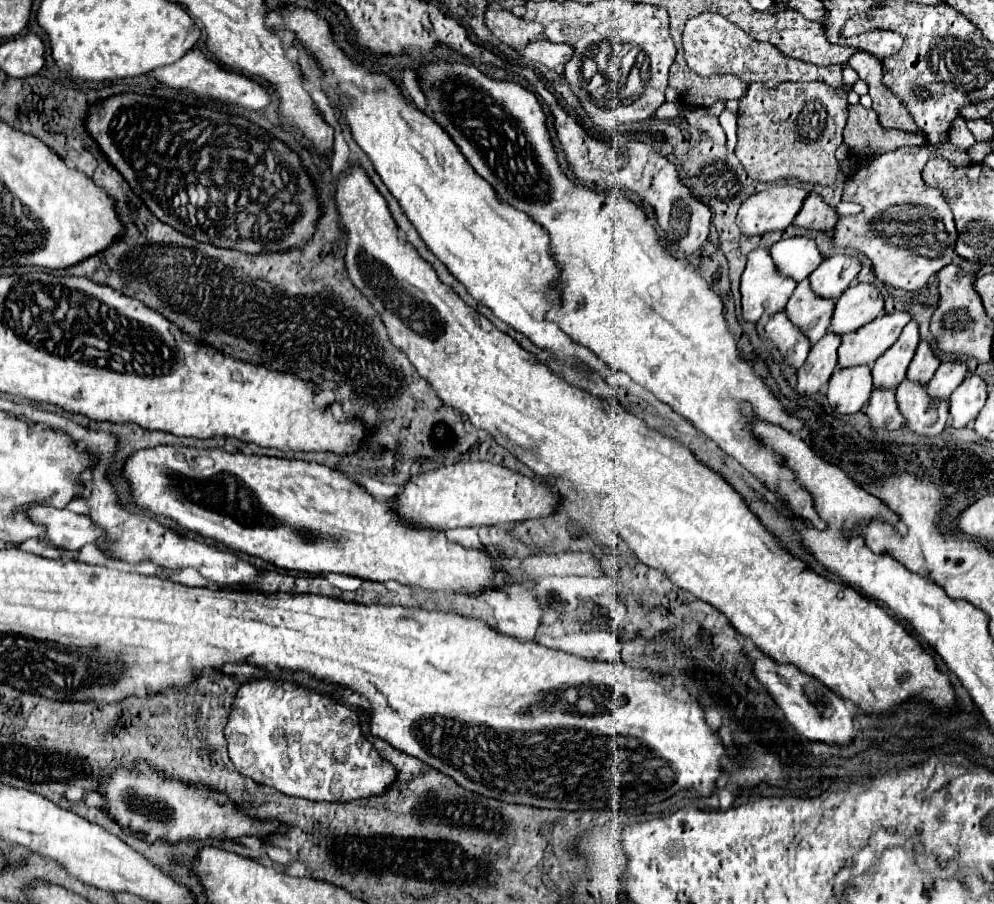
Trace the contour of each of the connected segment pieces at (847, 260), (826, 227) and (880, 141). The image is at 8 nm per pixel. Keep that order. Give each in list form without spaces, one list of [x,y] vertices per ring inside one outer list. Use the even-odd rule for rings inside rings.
[[[831,256],[809,276],[811,290],[821,298],[837,300],[861,270],[861,262],[851,256]]]
[[[813,192],[813,194],[809,194],[809,196],[805,198],[799,214],[797,214],[795,220],[793,220],[793,226],[829,232],[829,230],[833,230],[835,222],[837,222],[835,208],[827,206],[827,204]]]
[[[847,106],[847,126],[843,142],[857,160],[859,166],[871,164],[885,152],[903,148],[903,146],[927,146],[925,134],[903,132],[893,128],[883,128],[877,114],[865,110],[863,106]],[[869,150],[869,154],[863,154]]]

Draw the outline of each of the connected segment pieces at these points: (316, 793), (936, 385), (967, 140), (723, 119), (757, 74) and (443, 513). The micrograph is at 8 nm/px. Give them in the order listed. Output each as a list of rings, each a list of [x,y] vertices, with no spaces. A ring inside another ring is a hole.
[[[251,680],[241,686],[225,726],[229,758],[235,768],[259,784],[271,786],[279,792],[301,796],[309,800],[345,802],[381,794],[395,780],[395,770],[387,764],[371,742],[365,742],[357,728],[357,716],[351,708],[335,704],[323,696],[309,696],[307,688],[275,680]]]
[[[941,362],[935,376],[927,384],[927,394],[933,400],[949,400],[951,392],[965,380],[967,368],[961,362]]]
[[[957,118],[953,120],[951,128],[949,128],[949,142],[953,142],[957,148],[961,150],[969,150],[971,146],[975,146],[975,138],[973,134],[969,132],[967,124],[965,124],[965,118]]]
[[[724,110],[719,116],[719,122],[726,133],[727,149],[729,152],[734,153],[737,143],[737,114]]]
[[[703,12],[699,16],[693,16],[683,30],[683,50],[685,50],[685,62],[695,74],[733,74],[741,78],[747,84],[759,82],[767,88],[775,88],[783,82],[825,82],[833,86],[835,90],[841,90],[843,86],[843,66],[817,66],[803,60],[795,60],[791,56],[785,56],[769,42],[753,41],[749,35],[715,12]]]
[[[457,462],[451,466],[411,476],[409,482],[403,484],[403,490],[391,500],[391,504],[393,512],[403,522],[415,524],[415,528],[449,530],[459,526],[491,526],[501,522],[517,522],[527,520],[529,516],[547,516],[549,512],[553,512],[553,500],[557,500],[557,496],[549,496],[549,488],[529,480],[523,474],[511,472],[505,466],[497,466],[491,462]]]

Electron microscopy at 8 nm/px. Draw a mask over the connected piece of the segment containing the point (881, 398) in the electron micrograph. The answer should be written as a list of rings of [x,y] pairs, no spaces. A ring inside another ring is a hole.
[[[875,388],[871,392],[865,414],[869,416],[869,424],[873,428],[897,430],[905,422],[905,420],[901,420],[901,414],[899,414],[899,408],[895,402],[895,390],[887,390],[887,388]]]

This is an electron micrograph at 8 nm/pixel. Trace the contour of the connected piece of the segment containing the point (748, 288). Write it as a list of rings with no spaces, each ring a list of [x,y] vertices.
[[[757,248],[749,254],[749,260],[747,260],[747,268],[741,276],[741,306],[743,306],[743,318],[747,322],[757,322],[763,314],[767,316],[773,316],[777,312],[781,312],[789,300],[789,296],[793,294],[797,282],[793,278],[785,278],[777,272],[771,256],[769,256],[769,250],[765,248]]]

